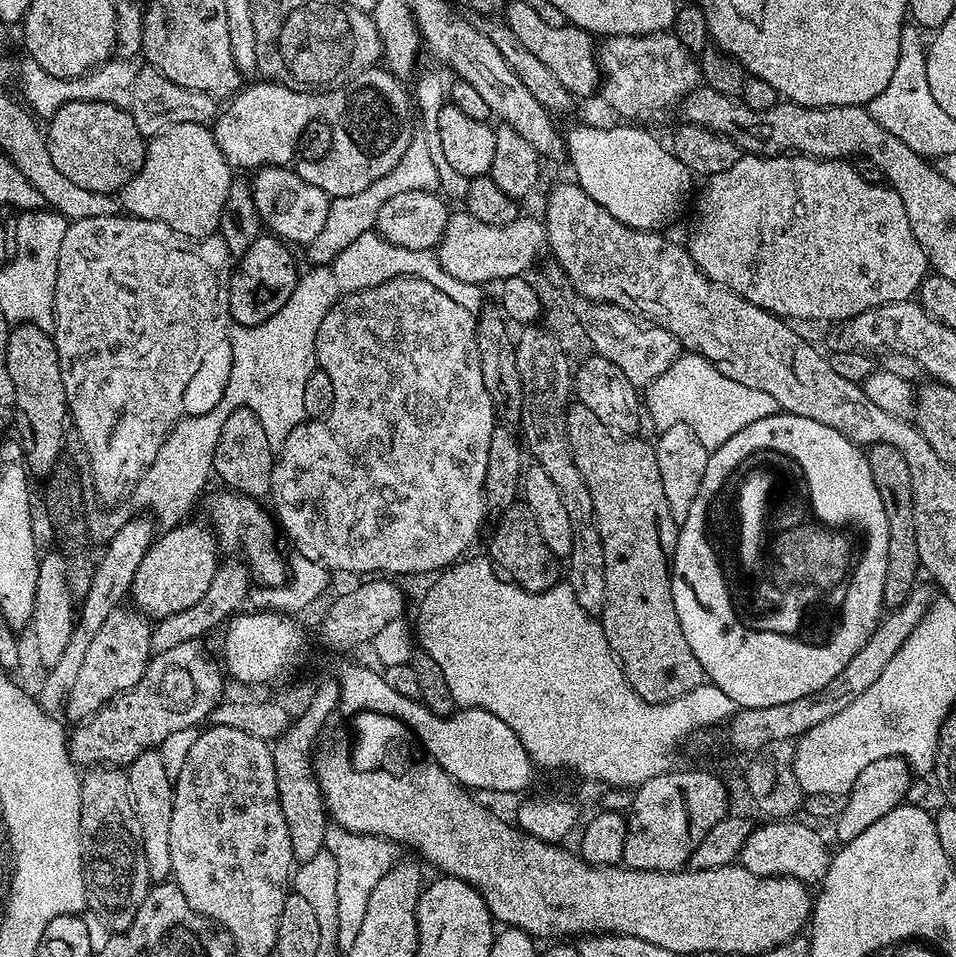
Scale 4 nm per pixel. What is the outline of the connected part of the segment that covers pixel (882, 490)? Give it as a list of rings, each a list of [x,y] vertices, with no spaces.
[[[874,444],[867,449],[870,474],[874,474],[874,486],[878,486],[878,494],[882,498],[882,506],[886,506],[886,526],[888,527],[888,557],[886,558],[886,586],[884,587],[884,602],[889,609],[902,606],[910,594],[910,590],[916,587],[918,577],[916,572],[921,571],[918,558],[918,534],[914,530],[914,490],[910,478],[910,466],[906,466],[906,458],[893,444]]]

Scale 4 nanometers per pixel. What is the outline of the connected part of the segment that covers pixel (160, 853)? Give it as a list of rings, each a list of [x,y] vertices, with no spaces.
[[[156,750],[138,754],[138,758],[134,758],[132,763],[127,765],[126,771],[128,773],[130,802],[134,806],[134,814],[138,818],[140,837],[144,840],[149,881],[167,881],[172,874],[170,866],[170,814],[172,813],[172,793],[174,791],[173,777],[170,775],[165,757]]]

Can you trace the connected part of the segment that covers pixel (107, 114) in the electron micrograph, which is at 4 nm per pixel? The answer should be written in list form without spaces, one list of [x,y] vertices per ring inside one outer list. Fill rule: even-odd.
[[[75,100],[63,104],[47,124],[50,159],[69,182],[82,186],[82,190],[119,193],[136,177],[142,166],[146,137],[138,130],[128,108],[97,100]]]

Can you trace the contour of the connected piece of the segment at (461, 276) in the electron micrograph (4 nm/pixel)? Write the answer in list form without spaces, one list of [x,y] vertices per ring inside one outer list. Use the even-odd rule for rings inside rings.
[[[467,210],[453,211],[438,245],[442,266],[462,282],[488,286],[491,280],[503,282],[512,276],[523,277],[536,264],[540,251],[545,251],[548,234],[543,219],[521,215],[506,226],[478,222]]]

